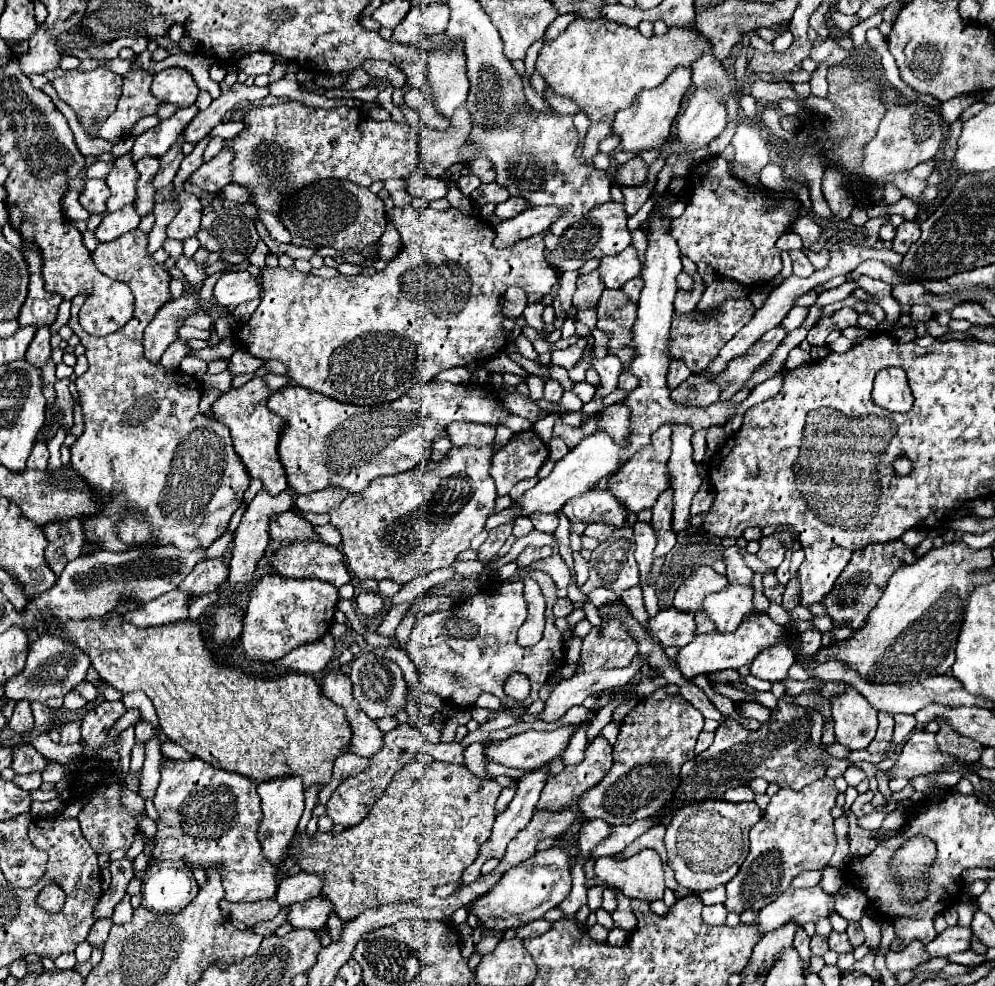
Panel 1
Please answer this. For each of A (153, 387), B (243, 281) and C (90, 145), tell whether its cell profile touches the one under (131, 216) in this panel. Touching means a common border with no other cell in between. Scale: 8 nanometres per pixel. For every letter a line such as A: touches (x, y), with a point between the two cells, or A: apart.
A: touches (119, 235)
B: apart
C: apart

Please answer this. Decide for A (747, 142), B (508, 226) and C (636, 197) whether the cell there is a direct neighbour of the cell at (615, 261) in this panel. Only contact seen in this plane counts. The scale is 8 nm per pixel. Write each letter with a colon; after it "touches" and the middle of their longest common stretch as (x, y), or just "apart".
A: apart
B: apart
C: apart

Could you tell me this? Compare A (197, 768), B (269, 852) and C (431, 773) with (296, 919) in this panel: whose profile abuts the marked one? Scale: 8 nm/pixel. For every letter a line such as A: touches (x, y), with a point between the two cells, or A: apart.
A: apart
B: apart
C: touches (329, 901)

